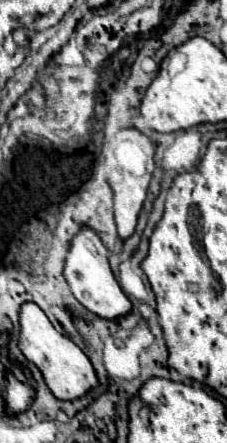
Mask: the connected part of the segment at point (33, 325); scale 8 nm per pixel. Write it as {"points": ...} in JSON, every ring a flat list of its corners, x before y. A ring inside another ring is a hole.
{"points":[[25,301,19,309,19,349,25,355,27,361,31,361,43,375,45,385,49,387,49,391,55,395,55,399,61,401,69,401,69,399,77,399,81,397,85,391,89,391,91,387,97,385,97,375,95,369,91,365,91,361,87,359,87,355,63,333,59,333,51,321,47,319,47,315,43,313,43,309,33,303,33,301]]}

